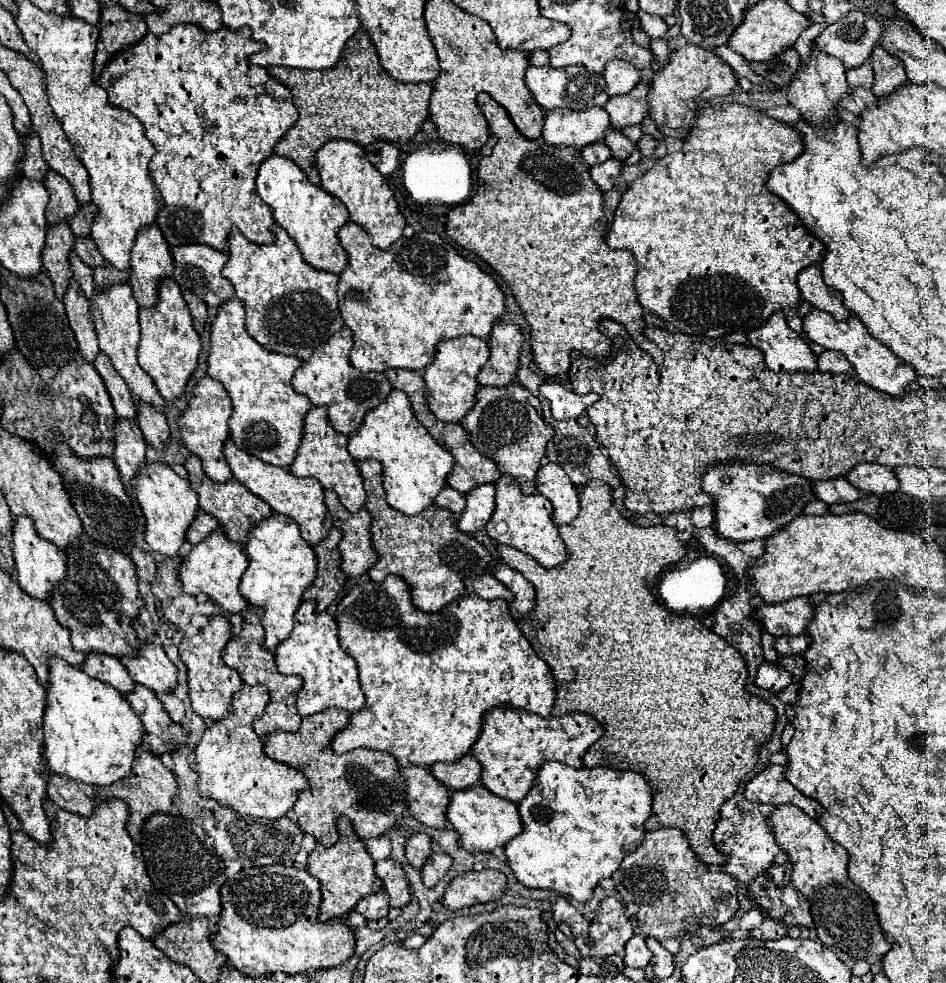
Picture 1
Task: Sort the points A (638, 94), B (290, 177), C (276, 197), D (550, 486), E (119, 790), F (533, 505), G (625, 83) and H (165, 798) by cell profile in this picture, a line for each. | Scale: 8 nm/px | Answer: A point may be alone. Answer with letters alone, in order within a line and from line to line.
A
B C
D
E H
F
G

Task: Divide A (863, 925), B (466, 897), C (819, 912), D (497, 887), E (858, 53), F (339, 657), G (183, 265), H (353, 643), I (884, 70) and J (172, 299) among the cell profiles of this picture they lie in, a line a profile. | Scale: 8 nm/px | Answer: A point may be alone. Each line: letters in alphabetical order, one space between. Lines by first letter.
A C
B D
E
F
G
H
I
J

